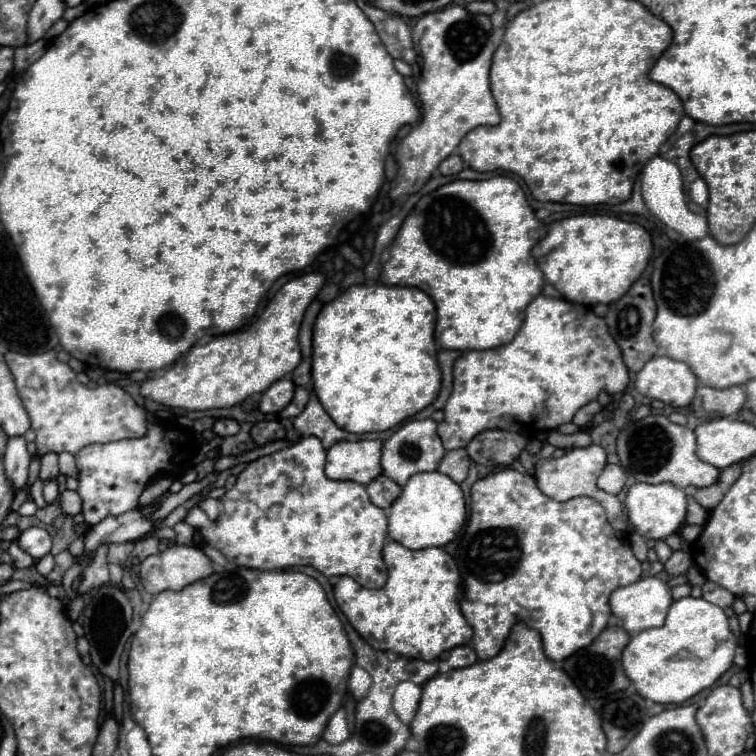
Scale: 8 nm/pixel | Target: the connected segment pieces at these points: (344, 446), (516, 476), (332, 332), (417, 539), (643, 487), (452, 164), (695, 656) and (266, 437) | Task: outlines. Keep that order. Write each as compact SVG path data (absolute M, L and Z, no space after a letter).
M339 441L327 451L325 475L335 481L367 485L381 475L381 441Z
M515 469L491 473L471 487L471 517L465 535L467 545L457 545L455 559L465 583L461 611L473 627L470 643L479 659L495 657L511 627L523 621L541 633L545 655L551 661L565 661L575 651L591 645L607 627L611 593L623 585L631 585L643 573L625 533L611 527L603 507L595 499L575 497L559 503L543 495L531 475Z
M353 285L323 305L313 327L313 387L337 427L349 433L387 431L429 407L441 389L441 369L433 341L435 305L415 287Z
M439 471L417 473L409 477L397 501L389 507L389 537L407 549L443 547L459 535L465 519L465 497L451 477L445 477Z
M635 483L627 491L625 507L629 513L629 523L635 527L635 531L639 531L645 539L659 541L667 539L671 533L683 527L687 513L687 495L673 483Z
M455 153L455 155L447 157L447 159L439 165L439 173L441 173L441 175L457 175L463 167L465 167L465 163L463 163L461 155Z
M683 597L679 601L673 601L667 613L667 621L659 629L645 629L631 637L629 645L623 651L623 669L627 677L633 681L637 693L645 699L651 699L655 703L683 703L685 699L697 695L701 689L707 689L714 685L723 675L735 655L735 635L729 629L729 621L721 607L695 597Z
M261 421L251 429L251 437L259 447L271 441L279 441L285 437L285 427L279 421Z

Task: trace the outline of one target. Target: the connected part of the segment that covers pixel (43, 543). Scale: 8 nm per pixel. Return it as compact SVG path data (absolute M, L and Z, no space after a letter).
M29 527L29 529L25 529L25 531L19 535L17 545L19 545L23 551L27 551L31 557L41 559L41 557L45 557L45 555L51 551L51 535L49 535L45 529Z

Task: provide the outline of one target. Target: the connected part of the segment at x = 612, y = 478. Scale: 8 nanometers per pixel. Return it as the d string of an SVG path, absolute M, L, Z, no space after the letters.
M607 465L607 467L603 469L603 473L599 475L597 485L599 485L603 491L607 491L607 493L617 495L617 493L623 489L623 485L625 485L625 471L623 471L619 465Z

